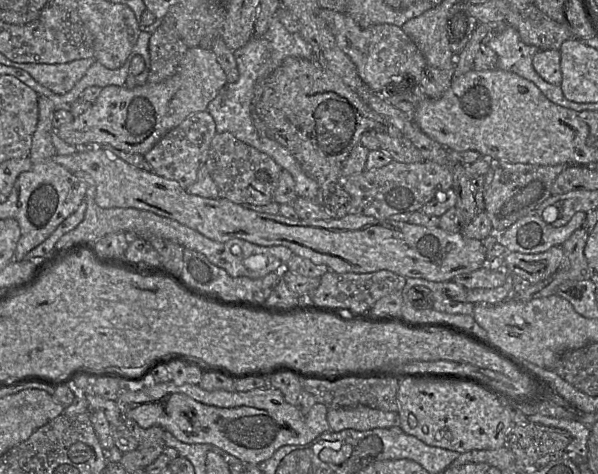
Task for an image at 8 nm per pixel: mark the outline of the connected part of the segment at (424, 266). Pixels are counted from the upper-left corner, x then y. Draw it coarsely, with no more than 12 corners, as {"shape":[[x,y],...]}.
{"shape":[[104,147],[53,160],[102,208],[217,242],[285,246],[339,274],[444,282],[482,241],[360,214],[303,220],[189,194]]}

